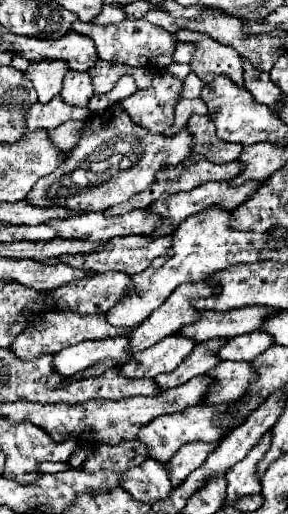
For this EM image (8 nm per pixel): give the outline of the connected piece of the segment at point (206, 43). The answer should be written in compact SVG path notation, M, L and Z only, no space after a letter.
M179 30L175 34L181 42L199 42L201 48L195 54L195 60L191 64L191 70L203 80L203 84L209 84L219 74L227 74L235 84L243 86L243 68L241 68L241 56L227 48L225 44L219 44L217 40L211 40L207 34L199 34L193 30Z

